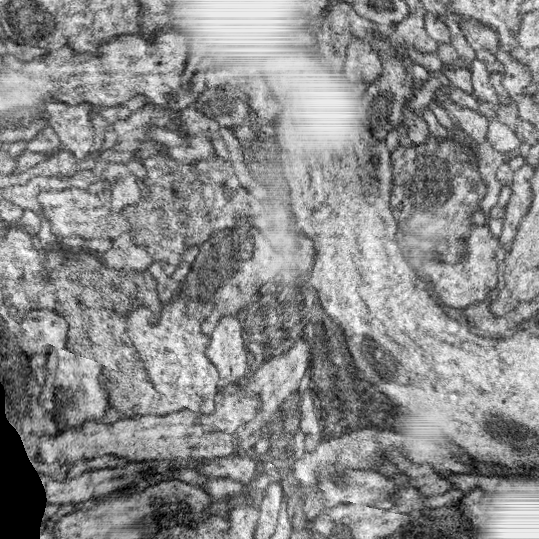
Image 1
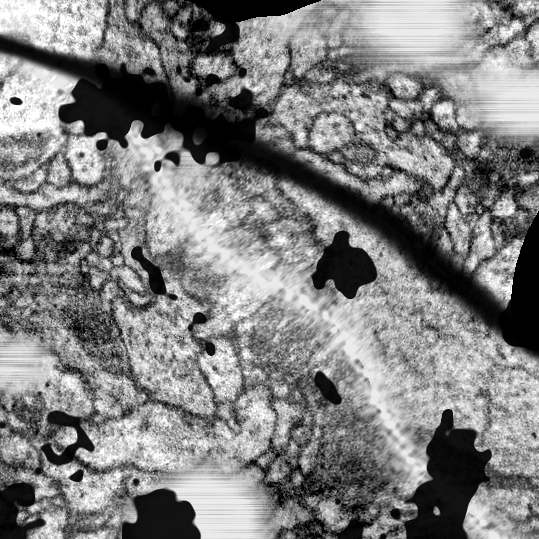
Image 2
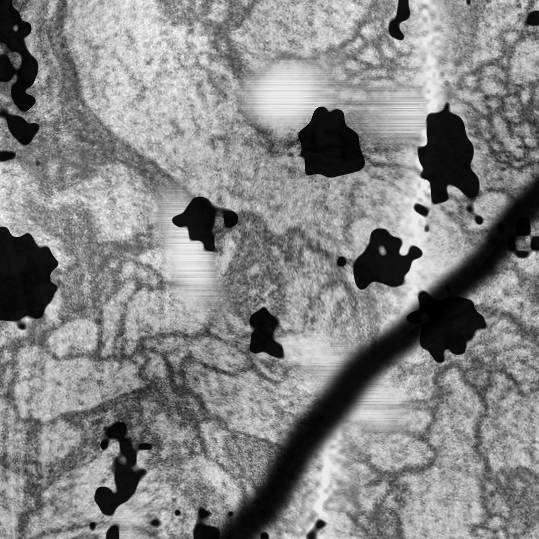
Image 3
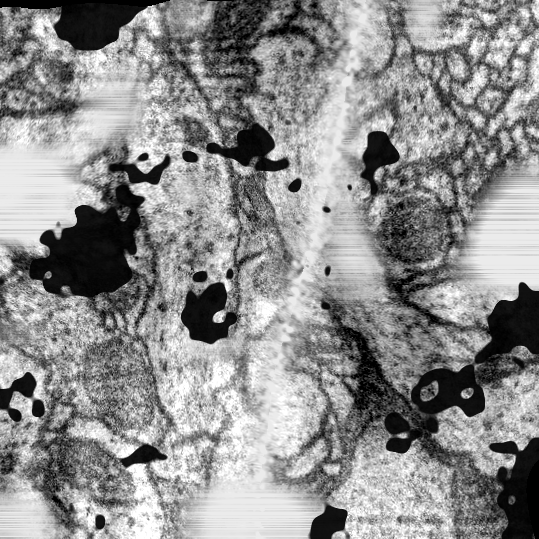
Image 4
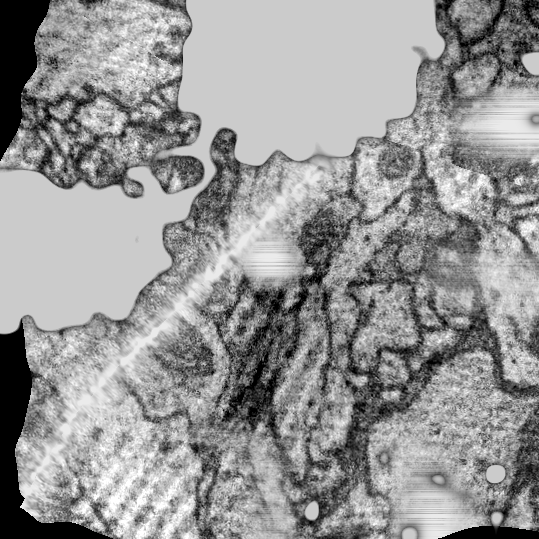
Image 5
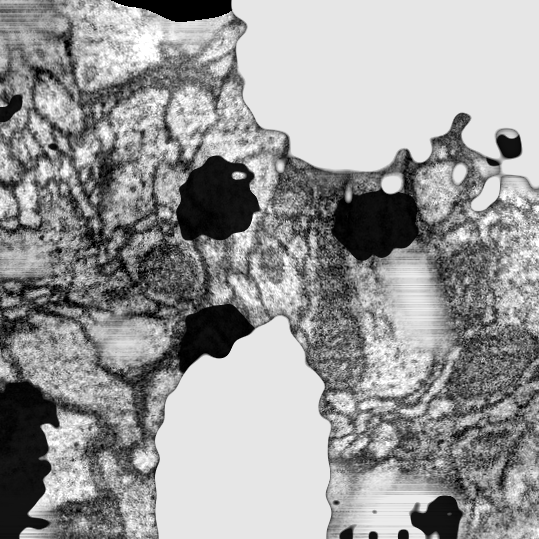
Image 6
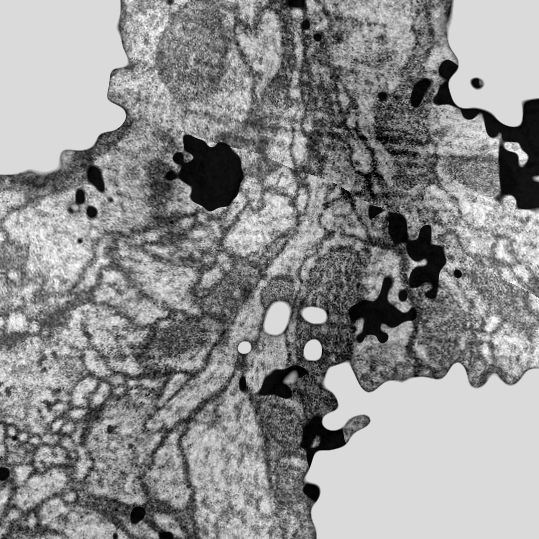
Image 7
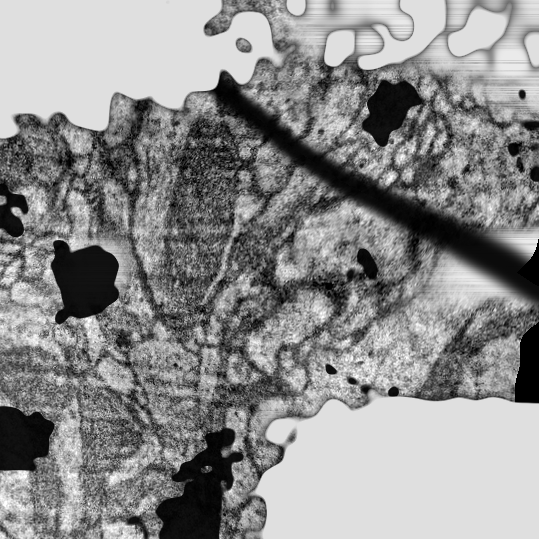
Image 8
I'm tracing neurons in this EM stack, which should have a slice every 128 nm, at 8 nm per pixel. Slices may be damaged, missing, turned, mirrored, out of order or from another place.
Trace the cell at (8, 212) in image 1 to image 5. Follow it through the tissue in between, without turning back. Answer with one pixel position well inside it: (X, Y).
(104, 116)

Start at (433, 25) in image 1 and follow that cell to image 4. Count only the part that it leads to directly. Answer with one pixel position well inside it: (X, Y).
(456, 63)

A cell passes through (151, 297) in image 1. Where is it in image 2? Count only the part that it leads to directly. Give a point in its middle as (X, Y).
(38, 298)

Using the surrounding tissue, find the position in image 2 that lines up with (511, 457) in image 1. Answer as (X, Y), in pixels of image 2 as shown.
(520, 462)

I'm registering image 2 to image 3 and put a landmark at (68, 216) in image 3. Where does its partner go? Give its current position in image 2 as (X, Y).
(336, 514)

